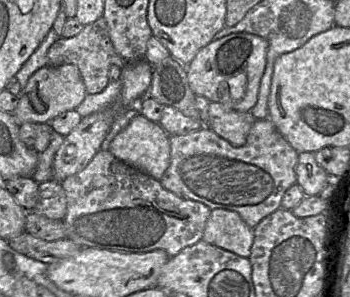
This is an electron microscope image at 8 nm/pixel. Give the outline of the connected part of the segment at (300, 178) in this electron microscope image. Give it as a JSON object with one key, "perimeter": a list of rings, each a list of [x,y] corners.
{"perimeter":[[[298,152],[296,178],[305,196],[318,195],[328,184],[328,173],[315,160],[314,152]]]}

